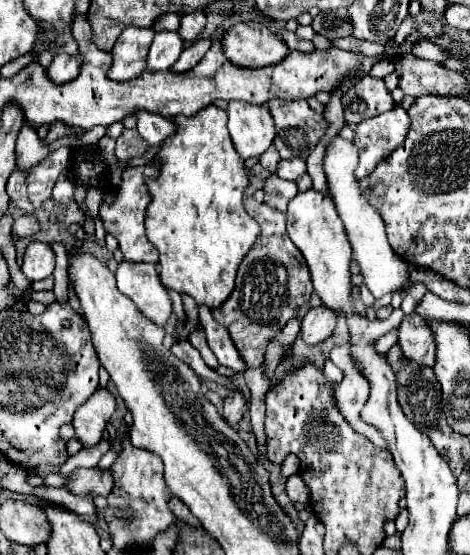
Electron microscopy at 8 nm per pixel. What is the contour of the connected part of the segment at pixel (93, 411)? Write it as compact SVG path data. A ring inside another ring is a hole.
M97 390L83 406L77 408L73 428L75 438L81 442L83 448L95 446L101 436L103 428L115 412L115 398L109 390Z

